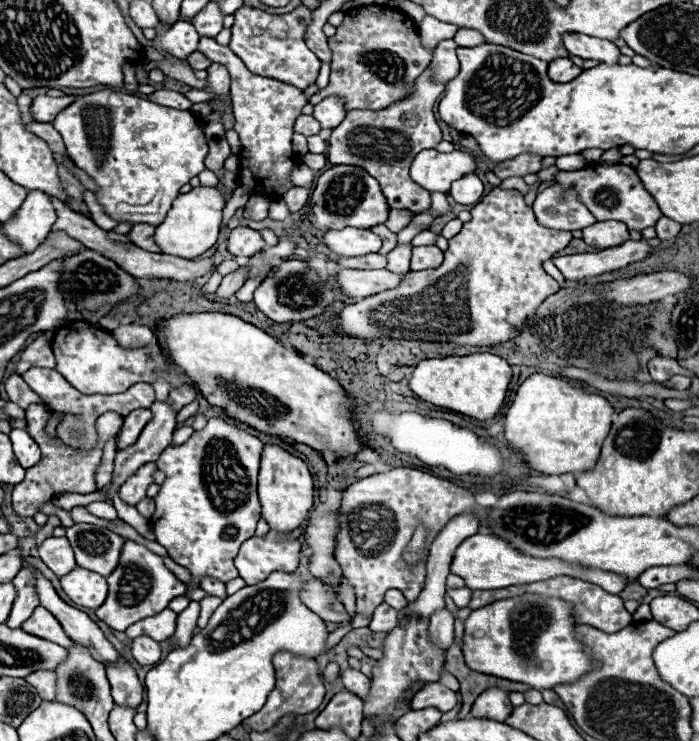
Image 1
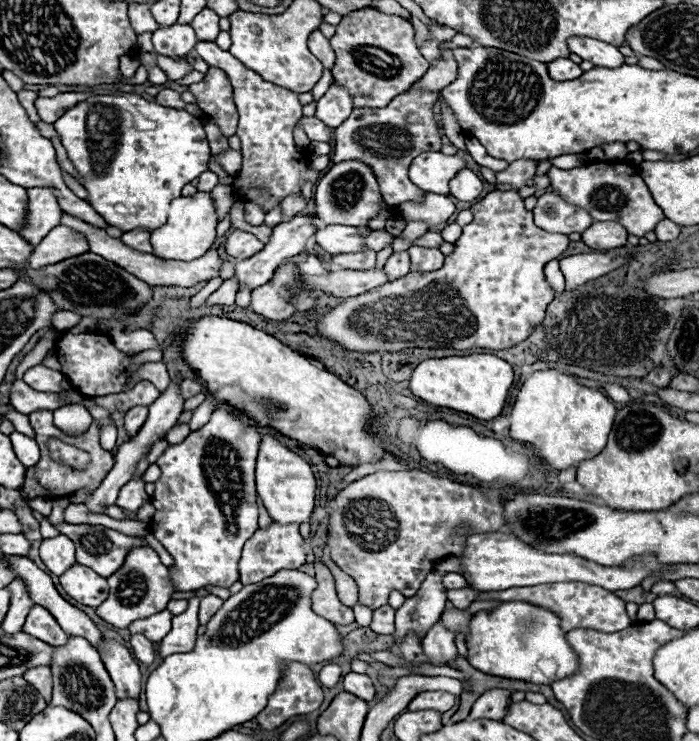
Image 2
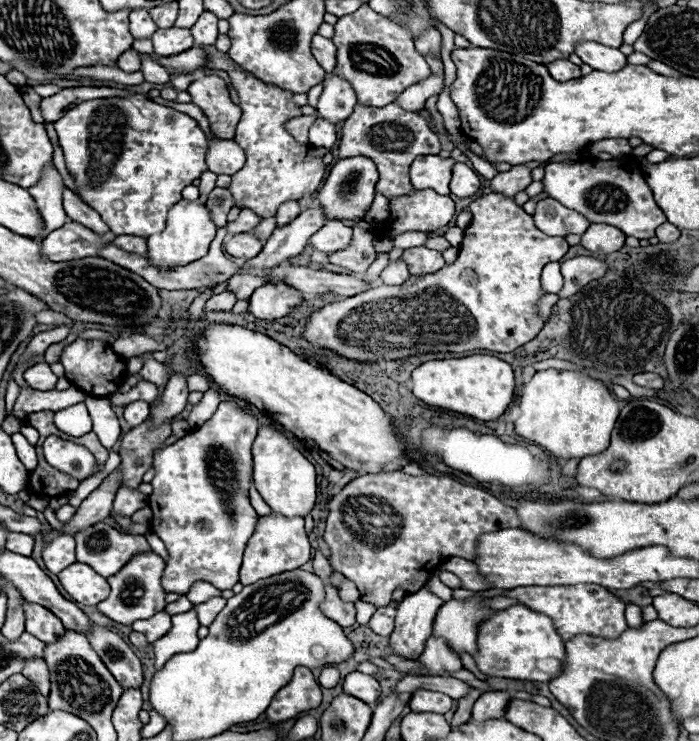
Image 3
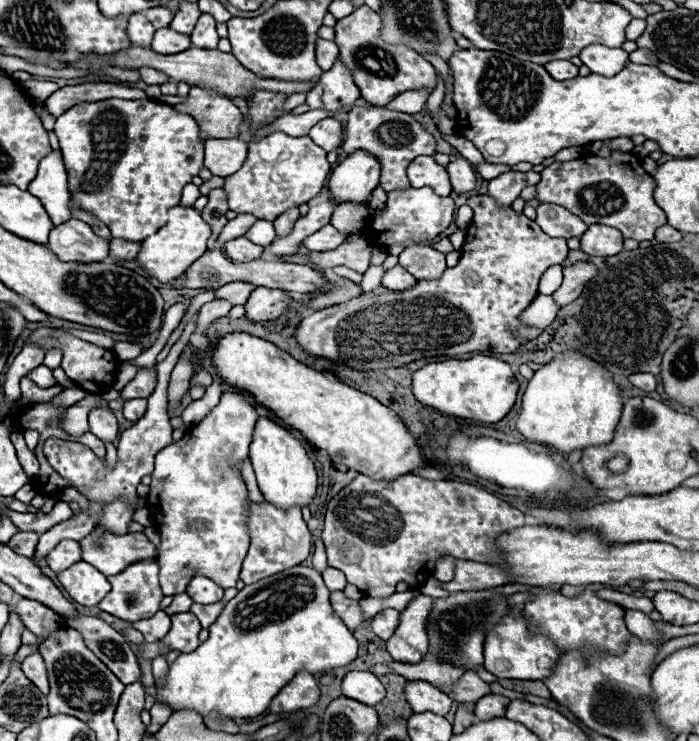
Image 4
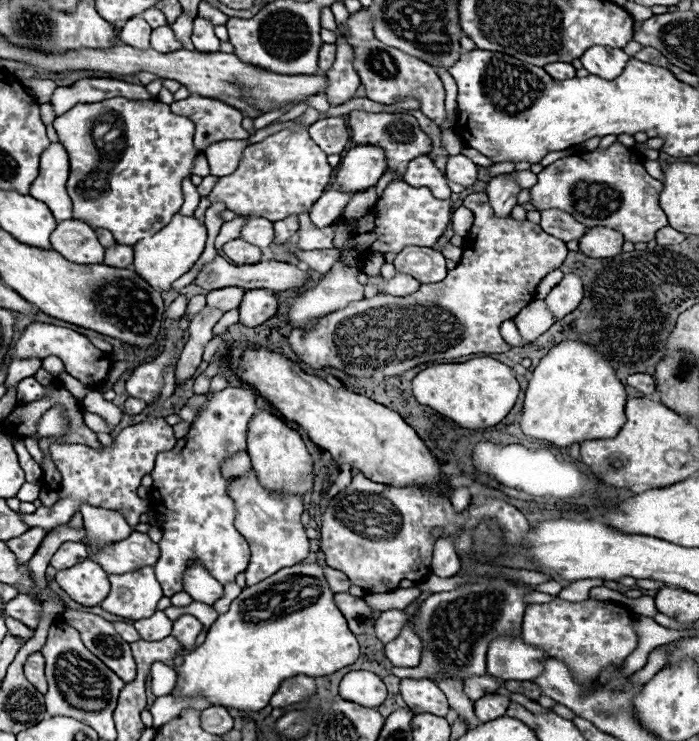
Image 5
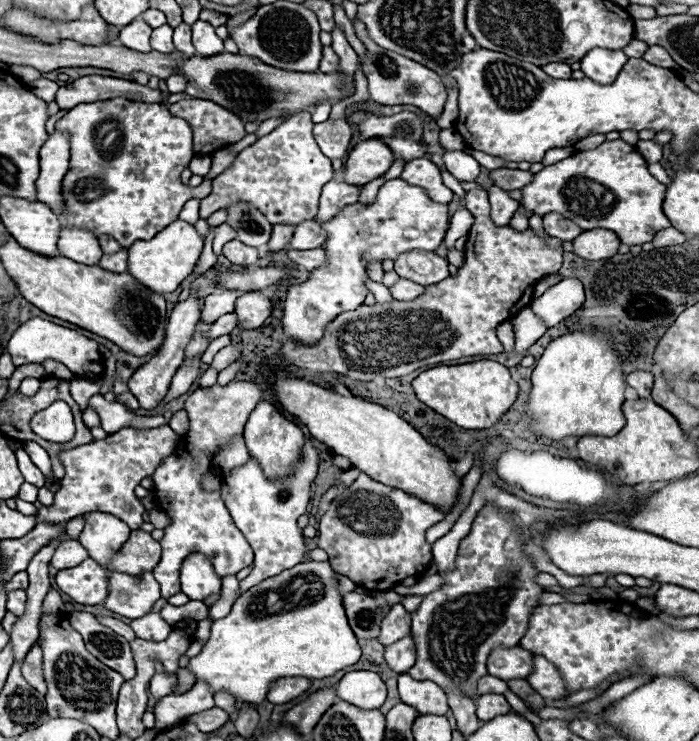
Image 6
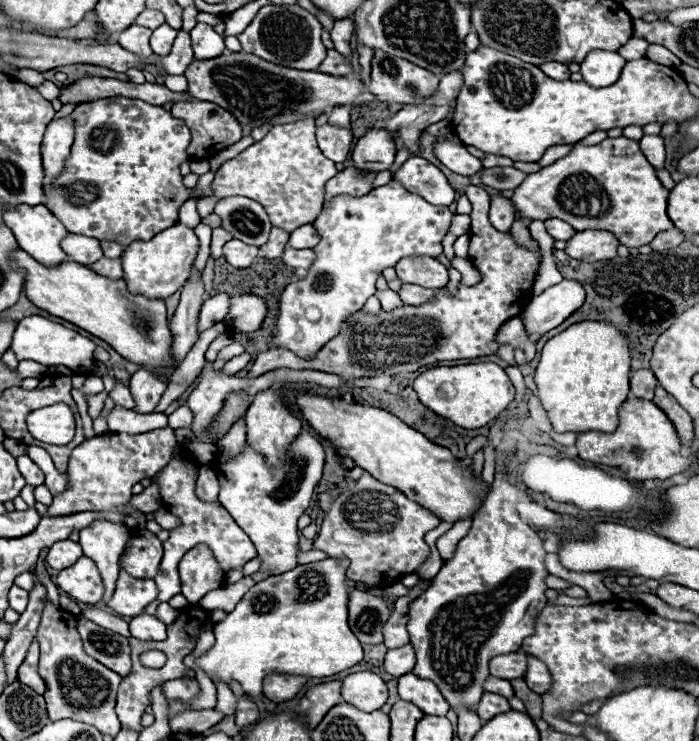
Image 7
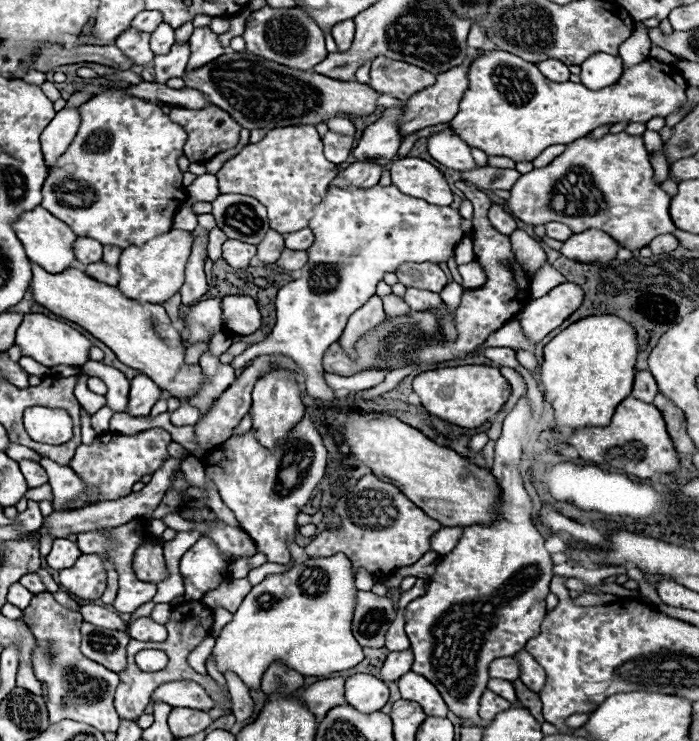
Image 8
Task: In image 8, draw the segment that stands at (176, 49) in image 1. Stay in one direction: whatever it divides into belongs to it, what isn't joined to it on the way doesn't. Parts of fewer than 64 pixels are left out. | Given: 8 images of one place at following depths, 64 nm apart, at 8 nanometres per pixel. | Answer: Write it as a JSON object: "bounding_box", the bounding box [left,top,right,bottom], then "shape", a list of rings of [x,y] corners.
{"bounding_box":[150,24,176,54],"shape":[[[160,24],[152,36],[150,36],[150,48],[154,54],[168,54],[170,48],[174,46],[176,42],[176,34],[174,34],[174,28],[170,28],[168,24]]]}

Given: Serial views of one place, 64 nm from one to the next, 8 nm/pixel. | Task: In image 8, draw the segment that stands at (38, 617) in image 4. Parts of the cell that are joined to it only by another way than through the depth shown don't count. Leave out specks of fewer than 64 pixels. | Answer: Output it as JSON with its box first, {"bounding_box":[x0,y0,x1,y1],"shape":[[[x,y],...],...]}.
{"bounding_box":[8,584,32,610],"shape":[[[12,584],[10,586],[10,590],[8,590],[8,602],[10,604],[14,604],[16,608],[20,608],[20,610],[24,610],[28,604],[30,604],[30,600],[32,600],[32,592],[28,592],[22,584]]]}

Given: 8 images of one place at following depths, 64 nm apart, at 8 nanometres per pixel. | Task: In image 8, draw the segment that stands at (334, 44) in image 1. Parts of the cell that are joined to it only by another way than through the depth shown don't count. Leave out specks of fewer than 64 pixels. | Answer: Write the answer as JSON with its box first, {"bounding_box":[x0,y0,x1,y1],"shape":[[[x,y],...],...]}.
{"bounding_box":[370,56,436,102],"shape":[[[376,56],[370,70],[370,86],[380,94],[390,94],[406,102],[416,92],[432,86],[436,76],[414,64],[390,60],[386,56]]]}

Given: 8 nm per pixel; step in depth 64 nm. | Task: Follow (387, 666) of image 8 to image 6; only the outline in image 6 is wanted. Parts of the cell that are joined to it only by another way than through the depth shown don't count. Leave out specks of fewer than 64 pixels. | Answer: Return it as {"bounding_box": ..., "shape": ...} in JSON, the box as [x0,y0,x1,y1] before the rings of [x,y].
{"bounding_box":[384,634,416,672],"shape":[[[412,634],[386,646],[384,658],[394,672],[404,672],[404,670],[412,668],[416,664],[416,642],[414,642]]]}

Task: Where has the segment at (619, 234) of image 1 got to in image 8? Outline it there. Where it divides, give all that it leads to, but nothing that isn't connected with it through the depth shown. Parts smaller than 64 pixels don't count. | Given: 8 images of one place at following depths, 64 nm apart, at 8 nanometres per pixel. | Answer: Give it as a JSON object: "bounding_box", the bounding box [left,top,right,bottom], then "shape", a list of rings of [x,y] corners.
{"bounding_box":[560,230,620,264],"shape":[[[584,230],[580,234],[572,234],[564,242],[560,252],[570,260],[592,264],[610,262],[612,258],[616,258],[618,248],[620,244],[610,234],[604,234],[602,230]]]}

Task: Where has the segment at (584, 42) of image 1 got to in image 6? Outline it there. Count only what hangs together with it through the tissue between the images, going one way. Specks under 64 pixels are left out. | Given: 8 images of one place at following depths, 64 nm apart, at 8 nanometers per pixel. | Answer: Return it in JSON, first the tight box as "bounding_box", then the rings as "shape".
{"bounding_box":[580,48,628,84],"shape":[[[592,48],[580,62],[582,62],[582,72],[588,78],[600,84],[612,84],[620,74],[622,66],[628,62],[628,56],[622,50]]]}

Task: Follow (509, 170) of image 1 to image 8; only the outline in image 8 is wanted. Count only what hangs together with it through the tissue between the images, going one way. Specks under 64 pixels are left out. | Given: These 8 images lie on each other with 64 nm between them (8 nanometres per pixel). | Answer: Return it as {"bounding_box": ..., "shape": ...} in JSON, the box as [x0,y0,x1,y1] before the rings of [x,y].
{"bounding_box":[488,204,516,234],"shape":[[[492,204],[492,208],[488,210],[488,218],[490,218],[490,222],[492,222],[492,226],[496,228],[496,230],[500,230],[502,234],[512,234],[512,230],[516,230],[516,220],[514,220],[514,216],[508,212],[508,208],[506,206],[502,206],[502,204]]]}

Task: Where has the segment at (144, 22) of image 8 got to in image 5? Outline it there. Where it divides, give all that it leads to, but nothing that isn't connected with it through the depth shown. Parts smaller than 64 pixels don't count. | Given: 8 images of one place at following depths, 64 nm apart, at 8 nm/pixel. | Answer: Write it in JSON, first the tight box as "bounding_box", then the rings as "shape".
{"bounding_box":[142,8,168,28],"shape":[[[150,8],[150,10],[148,10],[148,12],[144,12],[142,16],[144,16],[144,20],[148,20],[148,22],[150,22],[150,26],[152,26],[152,28],[158,28],[158,26],[168,24],[168,22],[166,22],[166,16],[164,16],[160,10],[156,10],[156,8]]]}

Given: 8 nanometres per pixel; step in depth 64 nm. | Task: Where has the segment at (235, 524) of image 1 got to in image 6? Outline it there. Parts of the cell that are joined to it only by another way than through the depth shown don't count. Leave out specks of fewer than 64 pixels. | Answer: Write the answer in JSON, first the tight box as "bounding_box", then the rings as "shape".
{"bounding_box":[152,380,264,598],"shape":[[[246,380],[246,382],[230,382],[226,386],[212,386],[204,390],[196,390],[186,400],[184,410],[190,416],[190,430],[178,444],[176,452],[166,456],[156,472],[152,474],[154,480],[154,494],[160,504],[158,510],[170,516],[170,526],[164,528],[162,544],[162,560],[154,570],[154,578],[162,586],[162,598],[170,598],[180,592],[180,568],[186,556],[200,552],[210,558],[214,572],[220,578],[234,576],[240,570],[248,568],[254,560],[254,552],[246,542],[244,534],[234,526],[226,502],[220,496],[220,488],[214,492],[206,492],[202,488],[202,478],[212,470],[214,456],[226,446],[230,440],[242,434],[246,420],[252,408],[258,404],[260,394],[264,392],[262,382]]]}

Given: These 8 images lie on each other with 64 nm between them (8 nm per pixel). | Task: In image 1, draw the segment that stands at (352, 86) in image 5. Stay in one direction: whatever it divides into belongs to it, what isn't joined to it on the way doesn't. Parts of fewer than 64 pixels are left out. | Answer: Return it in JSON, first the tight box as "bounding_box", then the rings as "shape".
{"bounding_box":[312,98,346,130],"shape":[[[326,98],[326,100],[322,100],[320,104],[314,106],[314,112],[312,112],[312,116],[320,122],[320,126],[322,126],[324,130],[336,128],[336,126],[342,122],[344,114],[346,114],[346,110],[344,110],[344,106],[342,106],[342,100],[336,100],[336,98]]]}

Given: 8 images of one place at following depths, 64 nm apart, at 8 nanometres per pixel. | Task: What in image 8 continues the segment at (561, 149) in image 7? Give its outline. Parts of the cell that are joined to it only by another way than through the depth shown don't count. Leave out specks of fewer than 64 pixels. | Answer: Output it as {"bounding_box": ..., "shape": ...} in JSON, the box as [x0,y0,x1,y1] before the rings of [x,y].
{"bounding_box":[532,144,566,166],"shape":[[[554,144],[554,146],[548,146],[532,164],[534,166],[546,166],[546,164],[550,164],[554,158],[558,158],[562,152],[566,150],[566,144]]]}

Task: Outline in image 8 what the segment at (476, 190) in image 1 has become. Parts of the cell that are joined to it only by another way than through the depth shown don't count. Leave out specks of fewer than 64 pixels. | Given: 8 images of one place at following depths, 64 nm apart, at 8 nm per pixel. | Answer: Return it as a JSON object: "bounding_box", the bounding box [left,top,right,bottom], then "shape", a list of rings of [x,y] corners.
{"bounding_box":[428,128,478,172],"shape":[[[446,128],[444,132],[430,136],[428,152],[440,164],[444,164],[446,168],[456,170],[456,172],[466,172],[466,170],[478,168],[470,154],[470,146],[466,142],[462,142],[460,136],[452,128]]]}

